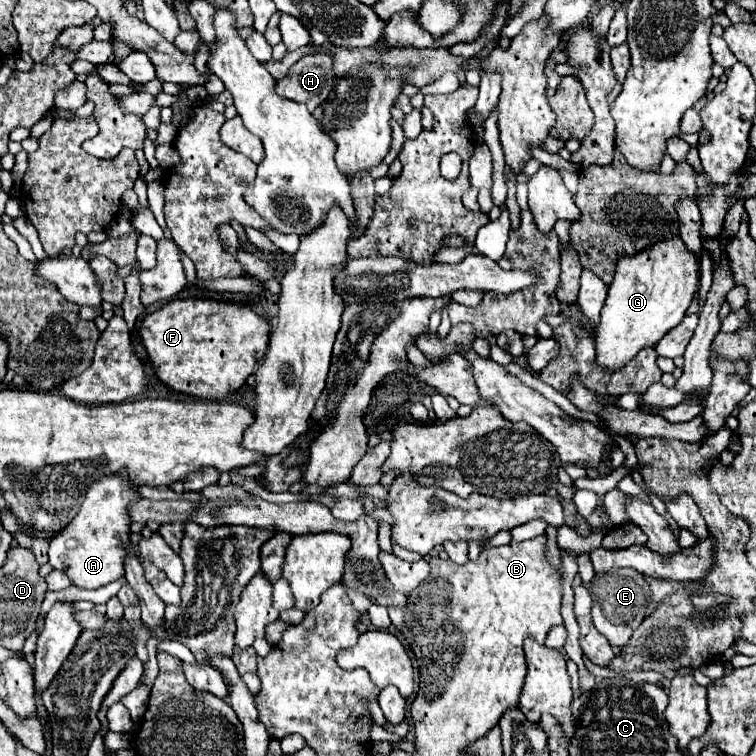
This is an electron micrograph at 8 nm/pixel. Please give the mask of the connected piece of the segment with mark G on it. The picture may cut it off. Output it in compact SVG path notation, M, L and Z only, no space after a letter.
M667 240L667 244L655 244L655 248L645 248L643 252L635 256L625 256L619 260L619 268L615 274L613 284L609 286L609 294L605 300L605 306L601 308L601 322L595 328L595 348L597 348L597 366L605 368L609 372L615 372L623 368L639 350L647 346L657 346L657 342L681 320L685 318L685 312L693 300L693 294L697 290L699 280L699 266L697 256L687 252L683 240Z

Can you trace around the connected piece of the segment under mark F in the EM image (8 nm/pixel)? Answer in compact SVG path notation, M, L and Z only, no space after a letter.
M175 298L145 316L139 334L153 370L171 390L207 400L237 392L267 352L271 326L251 306L213 298Z

